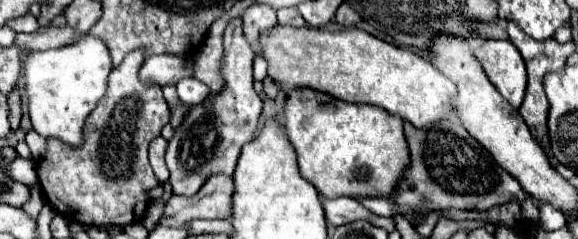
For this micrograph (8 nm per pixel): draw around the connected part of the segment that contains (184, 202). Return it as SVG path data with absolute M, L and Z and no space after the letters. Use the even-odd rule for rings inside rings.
M213 175L193 197L171 195L171 199L165 205L165 219L169 223L201 219L201 217L229 219L231 193L233 193L233 179Z

